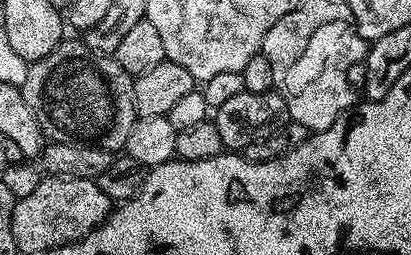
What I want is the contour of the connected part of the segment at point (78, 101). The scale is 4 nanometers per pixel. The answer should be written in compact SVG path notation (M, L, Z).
M64 40L49 56L30 63L21 87L25 104L29 104L37 124L41 124L44 139L53 142L86 142L97 148L119 152L126 147L129 132L133 132L135 113L135 78L115 62L114 57L94 54L82 40Z

